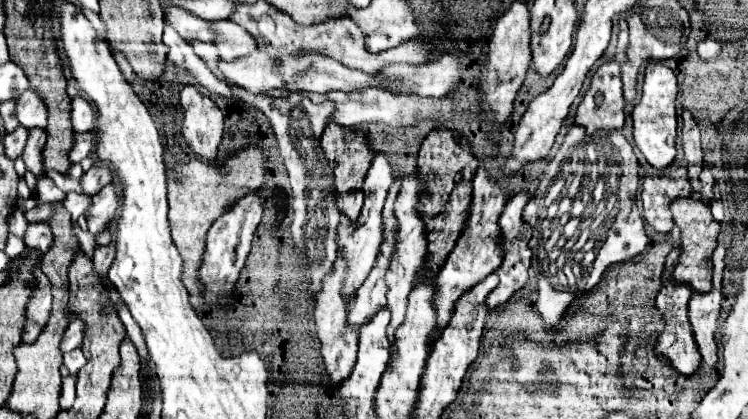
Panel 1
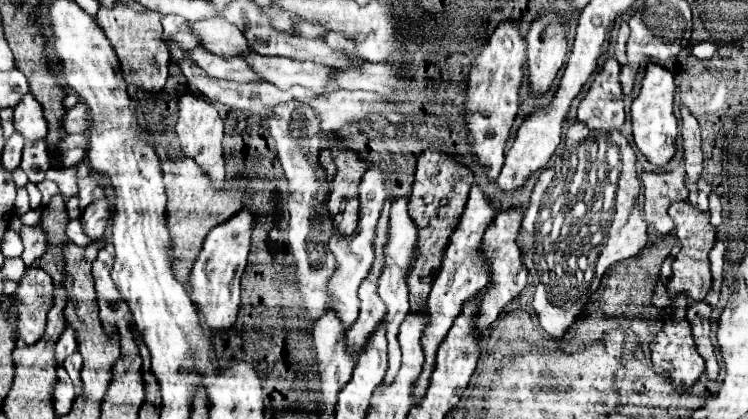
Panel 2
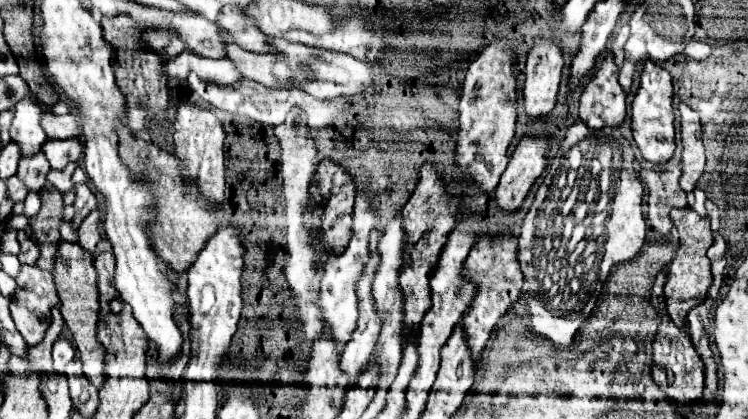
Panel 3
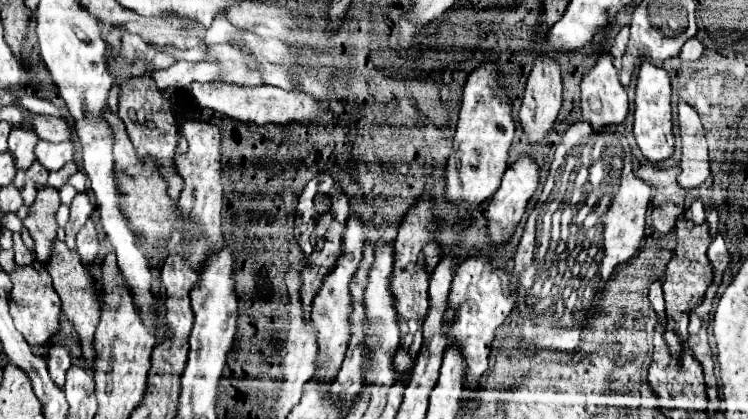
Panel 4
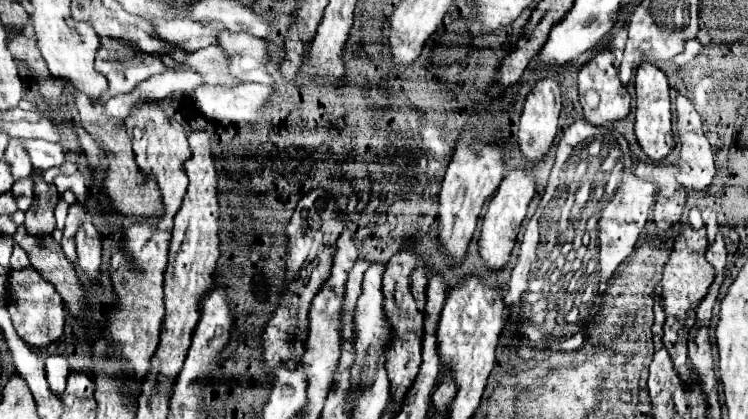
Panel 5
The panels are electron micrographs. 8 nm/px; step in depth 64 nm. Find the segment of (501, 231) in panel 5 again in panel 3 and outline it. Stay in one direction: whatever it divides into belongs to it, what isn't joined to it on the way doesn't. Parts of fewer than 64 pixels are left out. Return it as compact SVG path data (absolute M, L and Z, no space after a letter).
M526 134L516 144L510 162L500 176L500 184L494 192L502 210L520 208L530 186L548 166L548 154L556 136L552 134Z

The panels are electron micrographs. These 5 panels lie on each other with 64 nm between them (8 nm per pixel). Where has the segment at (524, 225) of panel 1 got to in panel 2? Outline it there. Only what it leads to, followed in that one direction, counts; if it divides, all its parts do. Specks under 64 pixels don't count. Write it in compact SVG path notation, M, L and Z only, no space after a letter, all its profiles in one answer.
M510 206L506 210L502 210L500 214L500 220L498 220L498 226L496 226L496 234L490 238L490 244L488 244L488 232L484 234L484 242L482 242L482 248L486 252L486 256L490 256L492 260L492 286L484 292L482 296L482 302L478 306L478 318L476 318L476 326L478 330L482 332L484 328L488 328L496 318L498 314L504 310L504 306L514 300L522 288L528 284L528 268L524 264L524 254L518 246L518 236L520 236L520 224L522 224L522 216L524 216L524 206Z

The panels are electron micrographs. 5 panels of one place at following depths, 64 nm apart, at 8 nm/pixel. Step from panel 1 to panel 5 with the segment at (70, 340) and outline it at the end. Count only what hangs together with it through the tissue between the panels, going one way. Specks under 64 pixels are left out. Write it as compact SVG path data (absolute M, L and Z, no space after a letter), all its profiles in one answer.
M50 354L46 358L46 378L48 378L50 388L54 388L56 394L64 392L68 374L70 374L70 366L64 354Z

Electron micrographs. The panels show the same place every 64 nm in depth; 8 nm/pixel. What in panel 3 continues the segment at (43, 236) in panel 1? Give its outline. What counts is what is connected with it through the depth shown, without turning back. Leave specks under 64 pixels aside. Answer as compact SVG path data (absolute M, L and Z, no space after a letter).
M24 232L18 234L18 240L20 240L20 246L22 246L22 250L18 254L20 262L22 264L36 264L38 254L40 254L40 250L36 248L36 240L32 240L32 236L28 236Z

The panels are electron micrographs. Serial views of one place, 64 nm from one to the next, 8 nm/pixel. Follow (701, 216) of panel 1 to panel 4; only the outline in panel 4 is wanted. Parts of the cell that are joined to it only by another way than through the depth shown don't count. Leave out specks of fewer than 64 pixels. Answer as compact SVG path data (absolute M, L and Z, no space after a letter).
M680 216L676 220L676 250L674 250L674 258L670 260L666 274L664 274L664 300L666 300L666 316L668 316L668 324L666 324L666 344L670 348L670 352L674 356L680 354L682 350L682 342L686 342L688 336L688 314L692 312L692 308L696 308L702 300L704 300L704 292L706 288L712 284L712 266L710 260L706 256L708 244L710 244L710 234L708 234L708 224L694 224L692 220Z

